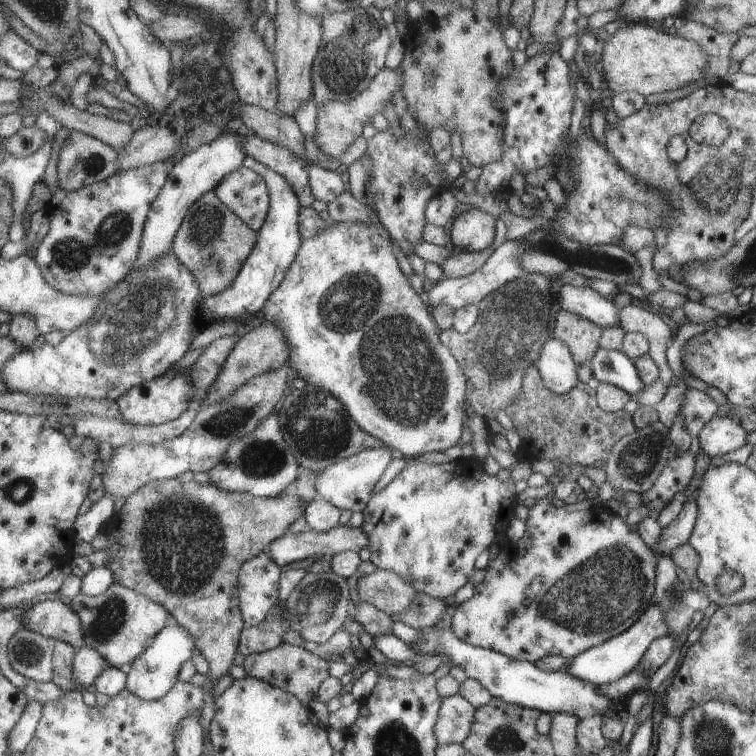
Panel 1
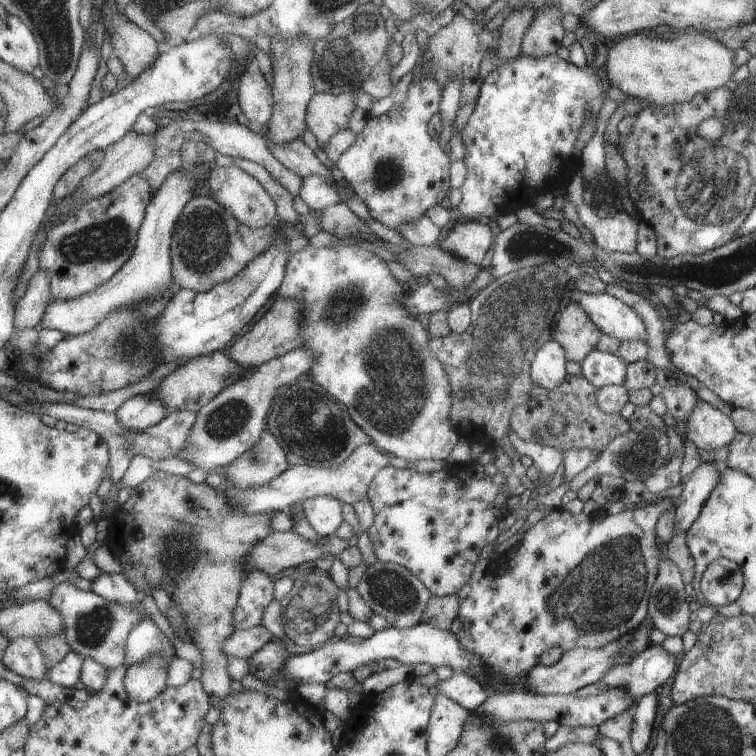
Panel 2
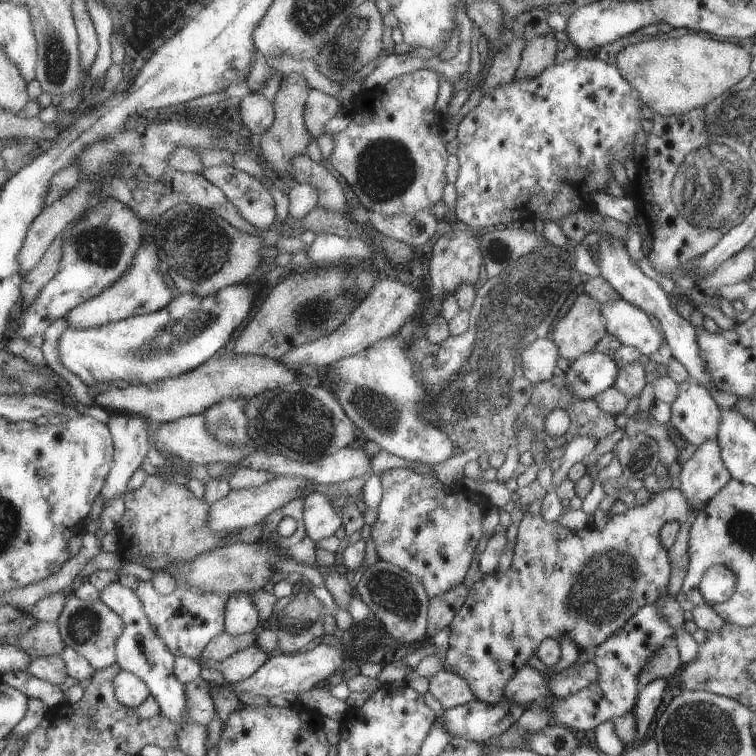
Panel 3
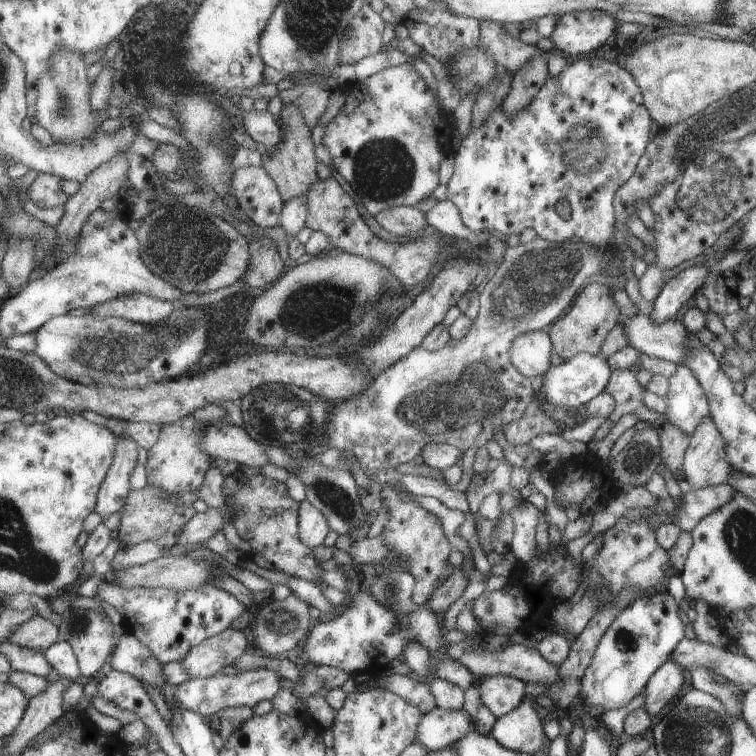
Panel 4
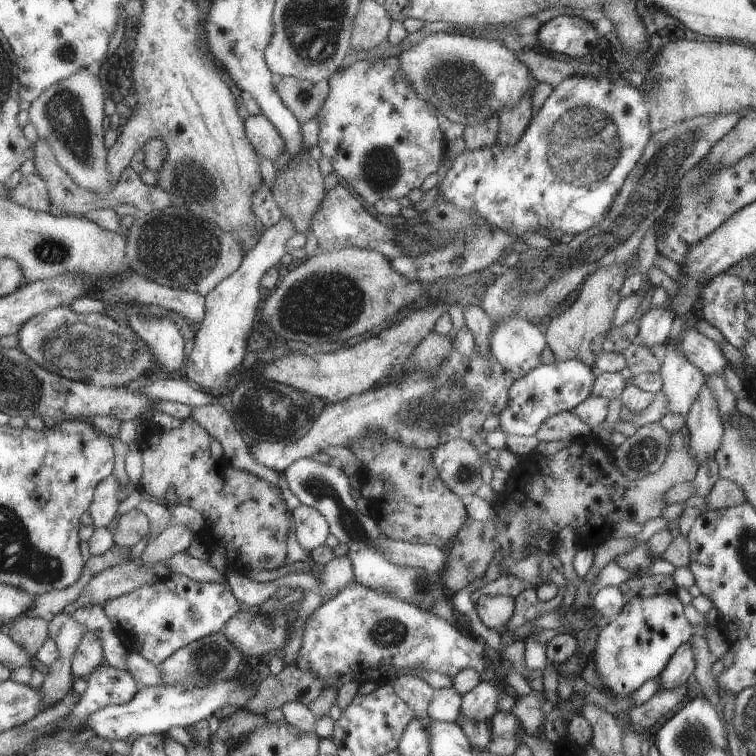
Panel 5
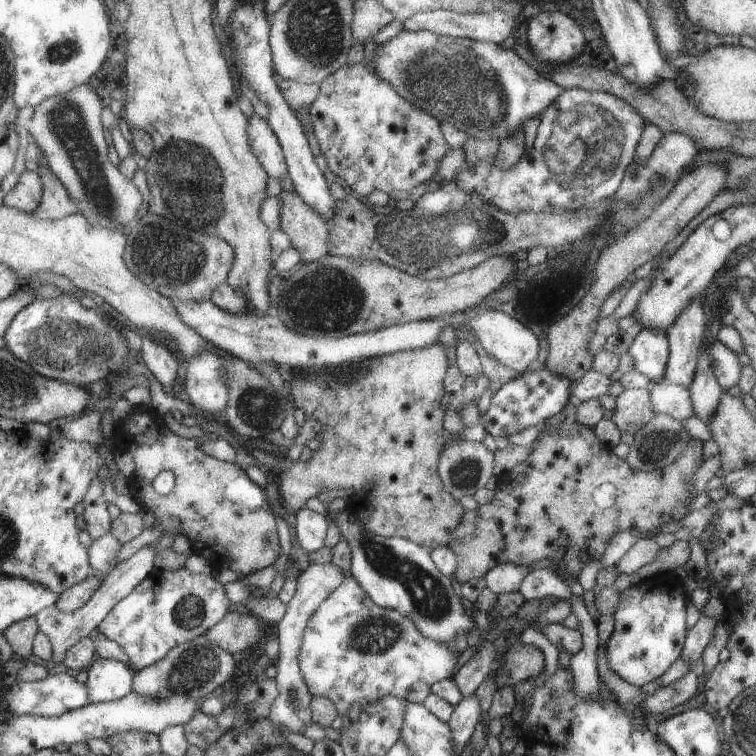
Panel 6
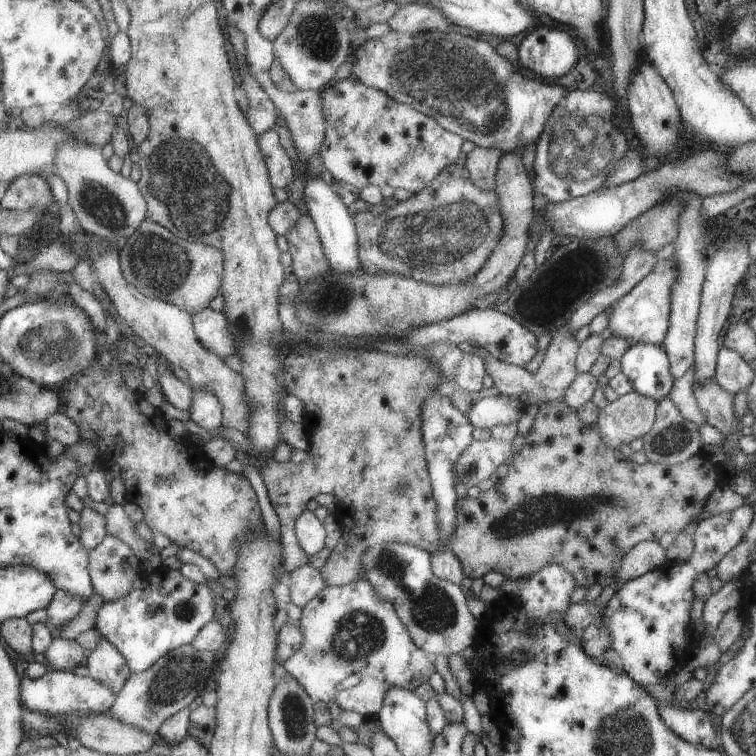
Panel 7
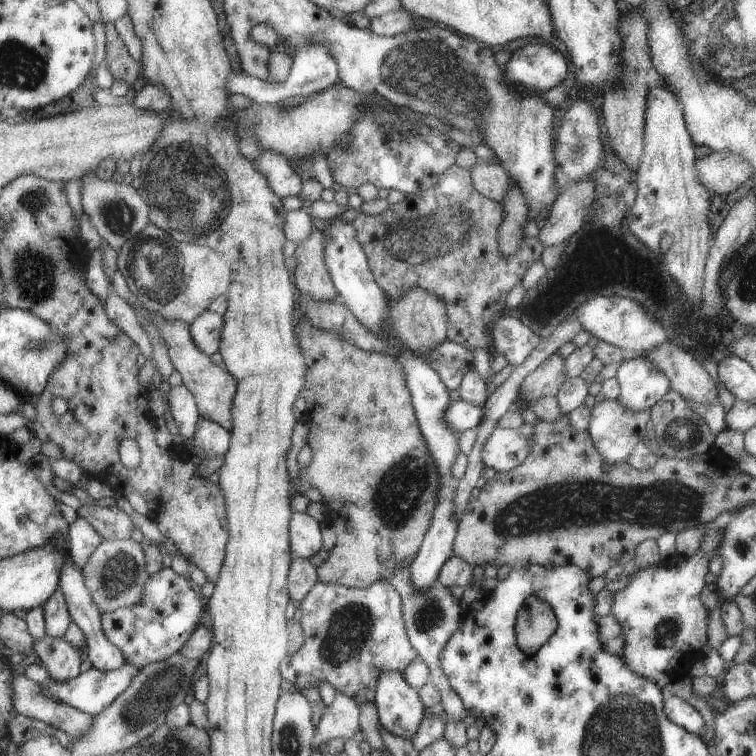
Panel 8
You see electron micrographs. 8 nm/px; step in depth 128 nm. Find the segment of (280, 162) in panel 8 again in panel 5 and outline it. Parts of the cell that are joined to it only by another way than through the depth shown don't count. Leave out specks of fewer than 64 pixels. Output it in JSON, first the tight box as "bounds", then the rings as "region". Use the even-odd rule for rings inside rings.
{"bounds":[246,114,285,160],"region":[[[264,114],[246,118],[246,134],[249,135],[254,151],[268,160],[276,160],[284,152],[285,142],[280,137],[278,128]]]}

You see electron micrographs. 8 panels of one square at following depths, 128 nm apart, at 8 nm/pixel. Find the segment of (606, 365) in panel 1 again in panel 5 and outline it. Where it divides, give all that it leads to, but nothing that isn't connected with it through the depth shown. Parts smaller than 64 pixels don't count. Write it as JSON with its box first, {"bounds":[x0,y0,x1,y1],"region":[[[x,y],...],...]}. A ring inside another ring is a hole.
{"bounds":[498,361,600,436],"region":[[[556,361],[534,368],[524,377],[520,377],[509,390],[510,402],[498,418],[498,429],[506,435],[532,436],[543,426],[544,422],[563,411],[572,411],[592,394],[594,382],[600,374],[594,366],[581,361]]]}

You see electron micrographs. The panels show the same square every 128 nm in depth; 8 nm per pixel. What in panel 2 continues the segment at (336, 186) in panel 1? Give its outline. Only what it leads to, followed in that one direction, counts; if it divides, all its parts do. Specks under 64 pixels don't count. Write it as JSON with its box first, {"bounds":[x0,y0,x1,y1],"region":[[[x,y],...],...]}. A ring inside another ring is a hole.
{"bounds":[299,175,340,210],"region":[[[311,175],[303,180],[299,197],[311,210],[320,210],[339,203],[340,196],[334,184],[327,184],[320,176]]]}

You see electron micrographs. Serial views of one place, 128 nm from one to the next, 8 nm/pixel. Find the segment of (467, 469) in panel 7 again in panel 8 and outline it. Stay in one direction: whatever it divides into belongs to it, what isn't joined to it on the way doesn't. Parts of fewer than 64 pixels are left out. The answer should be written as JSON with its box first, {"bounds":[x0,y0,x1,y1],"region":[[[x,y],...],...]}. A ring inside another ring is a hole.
{"bounds":[482,427,530,472],"region":[[[496,427],[482,448],[482,462],[497,472],[519,465],[530,454],[530,442],[517,430]]]}

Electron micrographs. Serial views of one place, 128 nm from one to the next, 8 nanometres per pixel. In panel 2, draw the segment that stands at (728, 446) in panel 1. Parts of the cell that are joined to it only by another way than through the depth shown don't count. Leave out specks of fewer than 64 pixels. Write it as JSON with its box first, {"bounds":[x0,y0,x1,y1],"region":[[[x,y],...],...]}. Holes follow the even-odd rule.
{"bounds":[683,399,737,451],"region":[[[701,399],[697,400],[687,419],[683,420],[683,426],[688,441],[706,451],[728,446],[737,430],[730,416]]]}

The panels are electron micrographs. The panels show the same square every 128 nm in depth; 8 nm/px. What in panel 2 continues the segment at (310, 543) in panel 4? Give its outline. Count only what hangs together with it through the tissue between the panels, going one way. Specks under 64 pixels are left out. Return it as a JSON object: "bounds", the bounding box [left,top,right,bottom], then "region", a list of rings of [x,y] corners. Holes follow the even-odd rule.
{"bounds":[303,495,343,538],"region":[[[323,495],[303,502],[303,514],[310,527],[322,538],[334,536],[343,523],[343,503],[335,497]]]}

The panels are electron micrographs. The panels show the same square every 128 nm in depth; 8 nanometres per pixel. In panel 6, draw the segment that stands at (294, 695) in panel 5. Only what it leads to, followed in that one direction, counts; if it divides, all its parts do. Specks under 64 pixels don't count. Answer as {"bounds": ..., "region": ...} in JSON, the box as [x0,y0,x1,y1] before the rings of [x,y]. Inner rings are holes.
{"bounds":[184,672,280,751],"region":[[[272,672],[263,675],[263,677],[256,679],[254,682],[246,684],[245,687],[246,690],[241,693],[237,703],[230,705],[228,708],[223,708],[220,714],[208,716],[208,714],[202,712],[201,708],[198,708],[198,710],[192,714],[192,718],[184,725],[185,735],[190,745],[198,746],[200,750],[205,751],[208,746],[214,744],[228,728],[241,726],[243,723],[252,721],[253,719],[266,718],[268,716],[272,702],[274,702],[276,696],[280,694],[280,692],[278,692],[278,684],[276,684]]]}

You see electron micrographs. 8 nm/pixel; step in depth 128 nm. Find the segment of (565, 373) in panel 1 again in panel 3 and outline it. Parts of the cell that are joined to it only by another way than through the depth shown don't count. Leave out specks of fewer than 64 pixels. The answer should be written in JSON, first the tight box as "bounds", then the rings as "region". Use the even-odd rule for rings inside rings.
{"bounds":[522,338,558,382],"region":[[[540,338],[522,354],[522,367],[530,382],[548,381],[554,375],[558,360],[558,346],[550,338]]]}

